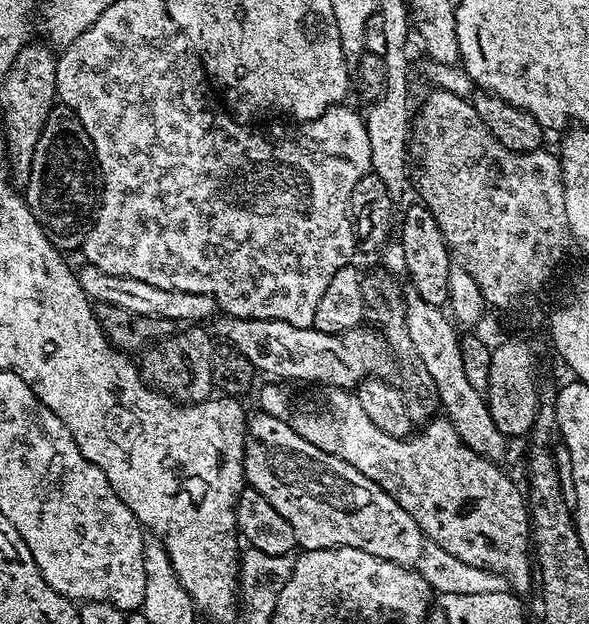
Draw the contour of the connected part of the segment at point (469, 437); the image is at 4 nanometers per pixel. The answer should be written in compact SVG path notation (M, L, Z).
M407 287L403 296L408 334L411 335L417 356L424 362L428 374L432 374L439 405L444 409L445 417L453 423L453 428L470 449L486 459L500 459L506 450L508 438L497 430L491 412L487 408L485 395L473 389L465 376L464 362L461 361L460 353L460 334L456 332L455 323L439 305L425 302L414 287Z

